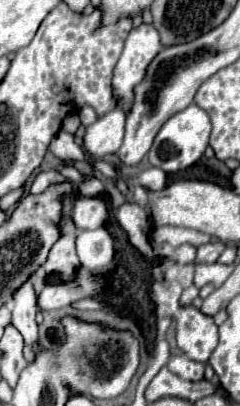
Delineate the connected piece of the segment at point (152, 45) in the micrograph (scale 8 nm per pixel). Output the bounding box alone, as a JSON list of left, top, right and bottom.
[113,25,161,113]

